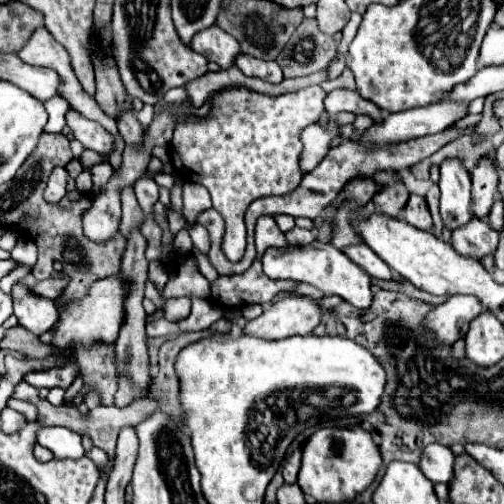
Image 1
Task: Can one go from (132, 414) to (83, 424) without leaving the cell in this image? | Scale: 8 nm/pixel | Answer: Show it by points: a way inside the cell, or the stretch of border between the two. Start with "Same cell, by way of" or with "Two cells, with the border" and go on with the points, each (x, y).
Same cell, by way of (107, 419)

